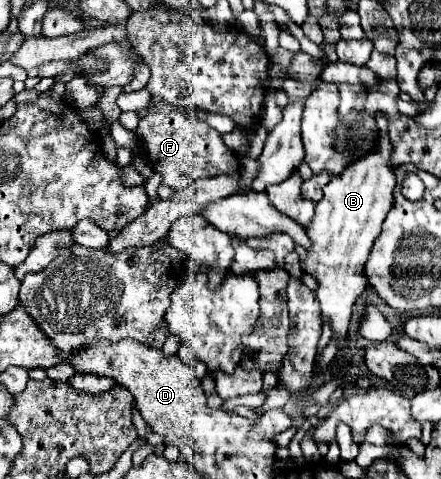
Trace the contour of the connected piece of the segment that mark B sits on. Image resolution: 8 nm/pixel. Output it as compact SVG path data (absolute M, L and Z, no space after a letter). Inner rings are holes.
M376 112L374 120L378 126L376 148L352 160L342 170L342 174L332 176L330 182L322 188L324 198L316 202L316 214L308 226L312 250L306 258L300 260L302 270L312 274L320 282L316 296L322 306L322 318L330 320L334 336L342 340L348 334L352 306L368 284L360 274L364 272L364 264L374 240L382 232L382 222L394 204L392 190L396 184L396 176L390 162L392 144L388 138L388 118L384 112Z

